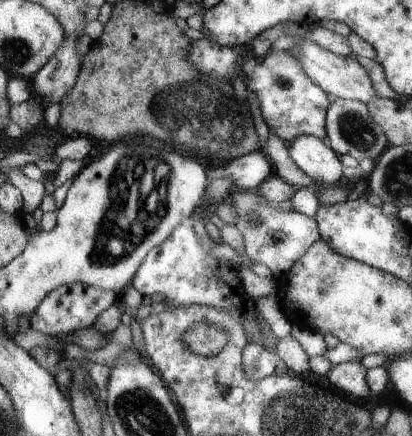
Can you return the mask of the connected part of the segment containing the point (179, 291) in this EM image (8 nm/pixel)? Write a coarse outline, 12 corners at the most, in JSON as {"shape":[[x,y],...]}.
{"shape":[[188,223],[153,247],[130,286],[168,308],[204,304],[245,329],[238,271]]}

